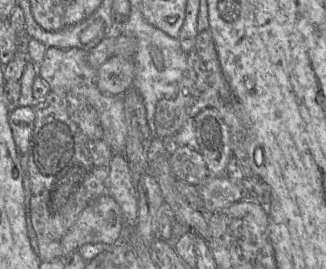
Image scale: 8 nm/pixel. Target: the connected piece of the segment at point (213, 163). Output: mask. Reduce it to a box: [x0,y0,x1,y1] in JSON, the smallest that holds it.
[193,108,233,176]

